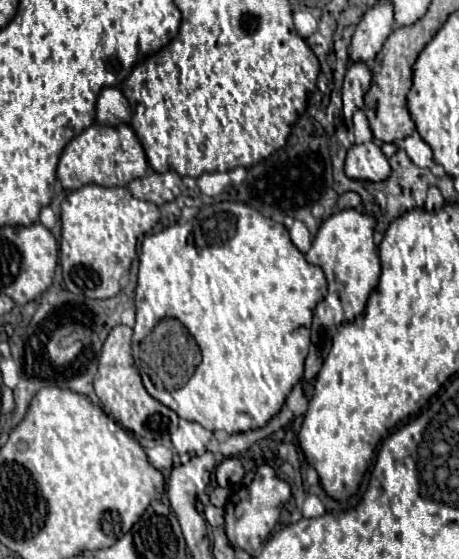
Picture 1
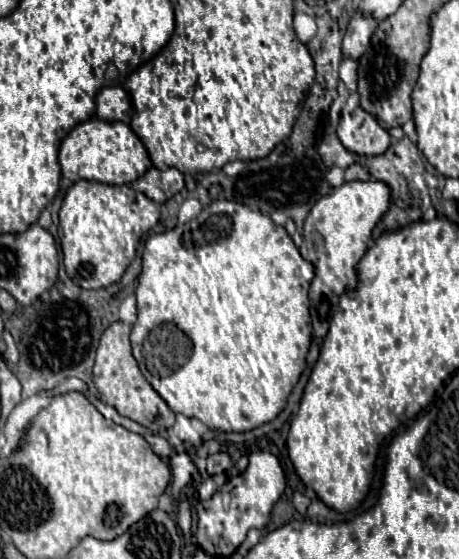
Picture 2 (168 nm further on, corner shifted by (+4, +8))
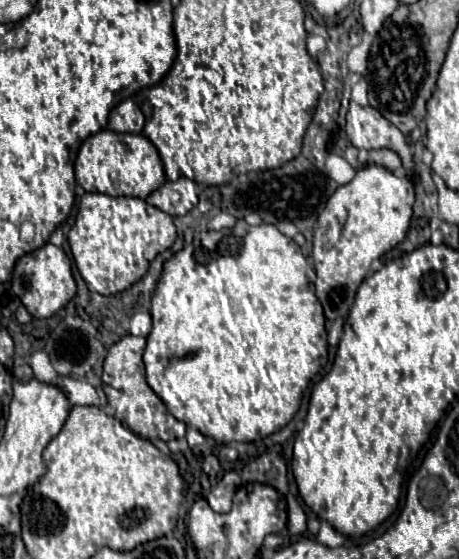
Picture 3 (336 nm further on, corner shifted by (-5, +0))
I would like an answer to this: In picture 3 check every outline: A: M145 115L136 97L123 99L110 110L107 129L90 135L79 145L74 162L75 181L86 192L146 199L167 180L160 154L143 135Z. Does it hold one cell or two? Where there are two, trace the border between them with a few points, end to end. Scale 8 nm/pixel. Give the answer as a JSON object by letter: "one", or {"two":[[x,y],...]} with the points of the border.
{"A":{"two":[[107,129],[109,128],[118,133],[142,134]]}}

